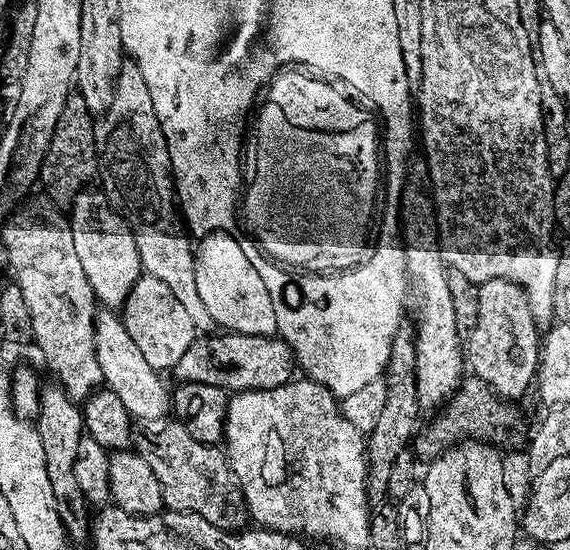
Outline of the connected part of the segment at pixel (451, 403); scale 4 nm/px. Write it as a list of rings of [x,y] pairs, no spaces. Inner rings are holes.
[[[471,375],[465,376],[456,392],[448,398],[443,408],[435,414],[437,417],[425,429],[423,426],[415,434],[415,456],[421,462],[424,460],[424,463],[431,463],[445,449],[465,439],[482,441],[493,447],[504,447],[504,444],[511,437],[518,436],[524,429],[524,417],[516,408],[515,404],[505,403],[489,385],[482,383],[482,379]]]

